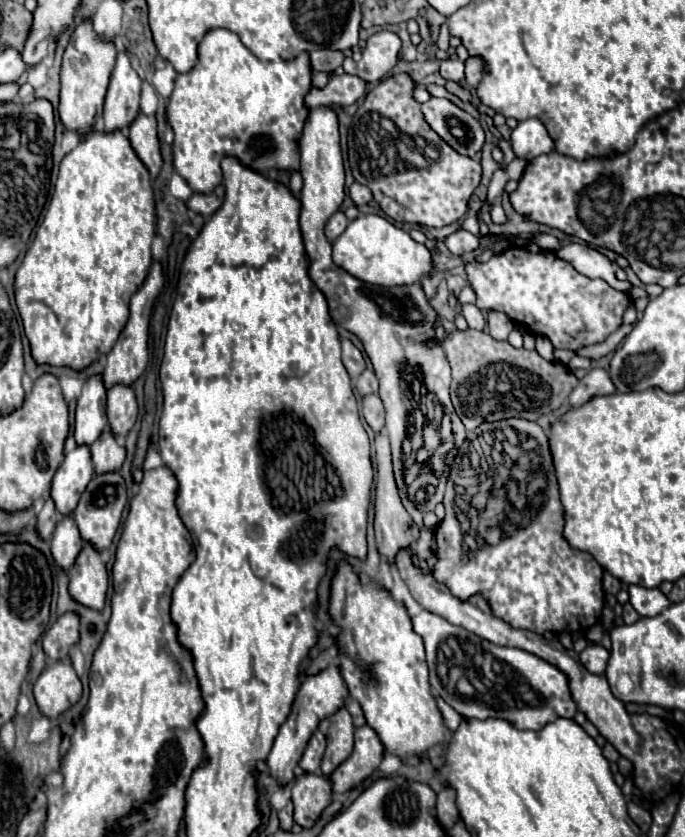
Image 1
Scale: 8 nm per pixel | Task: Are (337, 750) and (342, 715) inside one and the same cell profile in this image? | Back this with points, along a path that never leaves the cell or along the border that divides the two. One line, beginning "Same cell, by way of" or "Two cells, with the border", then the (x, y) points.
Same cell, by way of (339, 743), (345, 735)

